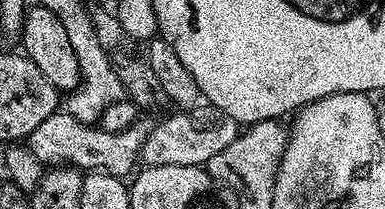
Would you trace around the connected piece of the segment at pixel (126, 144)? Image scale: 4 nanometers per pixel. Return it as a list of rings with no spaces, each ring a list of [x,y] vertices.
[[[58,113],[47,117],[39,129],[30,133],[27,145],[31,153],[35,153],[35,157],[39,157],[39,161],[46,165],[64,165],[82,173],[102,171],[108,175],[125,177],[129,170],[132,172],[138,166],[150,130],[150,124],[138,121],[123,133],[107,133],[100,125],[75,121],[75,117]]]

